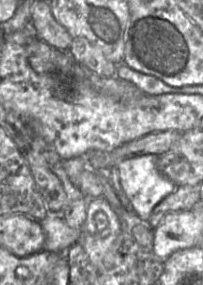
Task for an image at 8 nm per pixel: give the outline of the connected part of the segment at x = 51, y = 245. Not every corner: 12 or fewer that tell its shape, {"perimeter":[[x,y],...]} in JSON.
{"perimeter":[[50,212],[40,221],[43,250],[65,253],[79,241],[82,228],[69,227]]}

